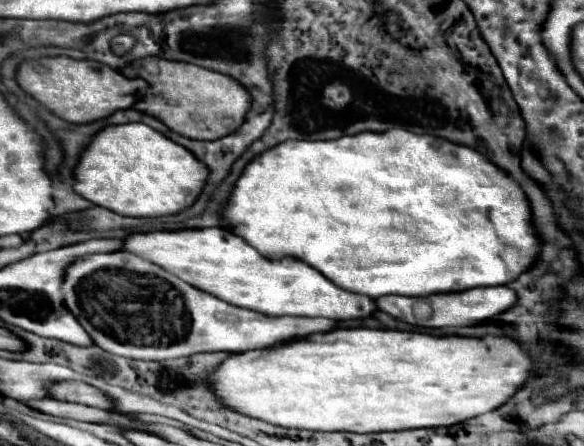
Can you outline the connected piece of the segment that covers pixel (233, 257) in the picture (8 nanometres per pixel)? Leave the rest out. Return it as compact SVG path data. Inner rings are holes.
M223 227L211 229L179 229L179 231L149 231L131 233L123 239L121 251L141 255L161 269L173 273L185 283L219 297L221 301L259 311L263 315L293 315L293 317L327 317L337 321L361 319L375 311L373 299L367 295L347 293L337 289L327 277L297 259L269 261L251 245Z

